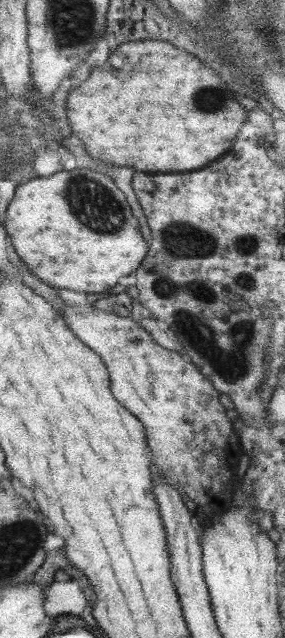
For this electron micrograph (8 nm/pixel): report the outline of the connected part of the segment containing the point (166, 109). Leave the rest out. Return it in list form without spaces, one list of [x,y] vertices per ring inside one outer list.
[[[140,41],[140,43],[120,45],[106,59],[104,65],[94,67],[90,71],[90,75],[88,75],[88,79],[84,83],[78,83],[76,87],[72,87],[65,100],[65,116],[71,133],[78,135],[78,139],[86,147],[86,153],[90,157],[94,157],[94,159],[108,161],[108,163],[112,163],[116,167],[132,167],[132,169],[142,171],[142,173],[182,173],[182,171],[202,169],[204,165],[212,163],[218,155],[222,155],[226,149],[232,147],[232,141],[236,139],[236,133],[244,125],[244,119],[247,117],[247,111],[242,109],[236,100],[232,101],[232,99],[232,93],[228,91],[228,87],[224,85],[224,82],[220,81],[220,77],[214,71],[202,67],[202,63],[198,59],[194,59],[192,55],[188,55],[188,53],[184,53],[184,51],[172,47],[170,43],[164,43],[164,41]]]

